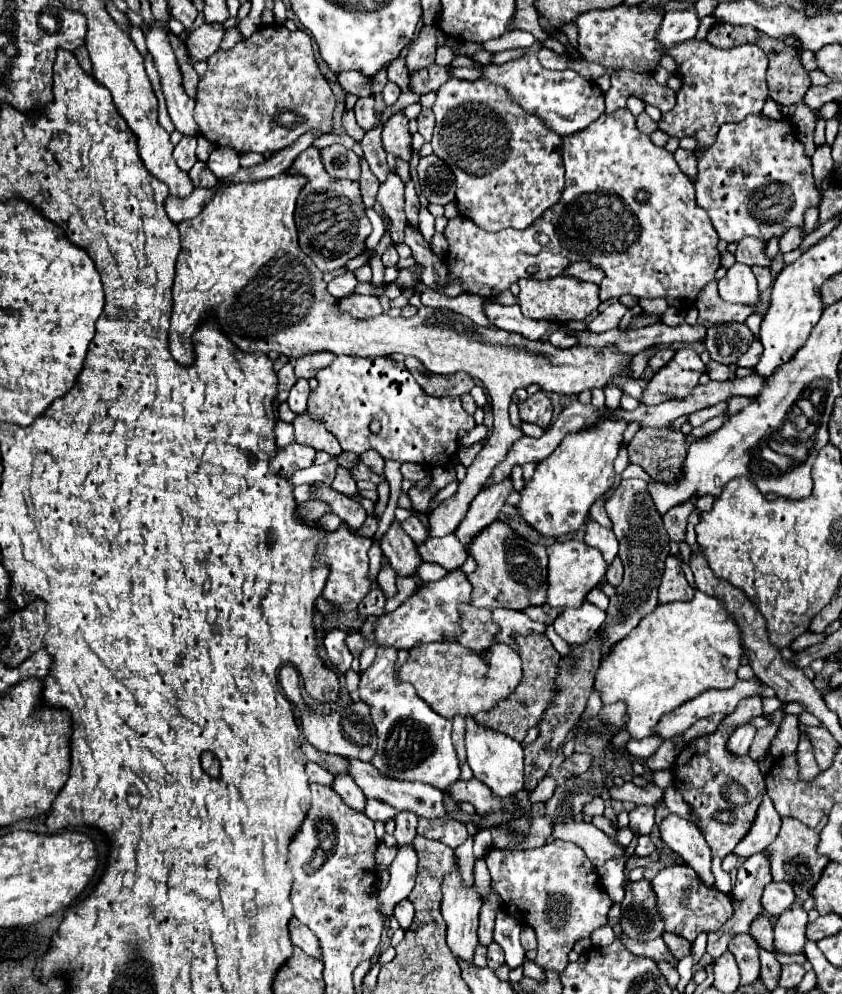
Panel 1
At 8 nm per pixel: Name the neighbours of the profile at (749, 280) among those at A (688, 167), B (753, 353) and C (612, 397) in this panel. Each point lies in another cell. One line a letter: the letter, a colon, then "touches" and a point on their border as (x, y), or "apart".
A: apart
B: apart
C: apart

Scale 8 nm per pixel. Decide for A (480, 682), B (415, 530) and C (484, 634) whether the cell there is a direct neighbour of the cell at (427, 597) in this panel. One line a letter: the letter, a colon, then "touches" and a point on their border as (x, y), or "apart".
A: touches (432, 642)
B: apart
C: touches (459, 617)

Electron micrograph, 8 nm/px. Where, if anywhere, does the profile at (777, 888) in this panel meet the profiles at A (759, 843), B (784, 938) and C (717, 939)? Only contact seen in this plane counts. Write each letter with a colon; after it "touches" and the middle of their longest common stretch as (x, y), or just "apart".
A: apart
B: touches (787, 907)
C: touches (760, 894)

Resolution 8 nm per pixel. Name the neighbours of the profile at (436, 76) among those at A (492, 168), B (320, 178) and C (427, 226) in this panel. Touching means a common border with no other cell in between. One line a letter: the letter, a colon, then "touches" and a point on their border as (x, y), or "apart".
A: touches (443, 83)
B: apart
C: apart

